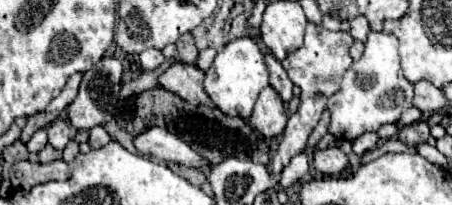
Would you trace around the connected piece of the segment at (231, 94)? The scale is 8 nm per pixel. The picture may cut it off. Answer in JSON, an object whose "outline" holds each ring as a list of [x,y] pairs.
{"outline":[[[238,38],[232,40],[228,46],[224,46],[222,52],[218,52],[214,64],[206,72],[204,90],[210,96],[210,100],[228,116],[240,116],[244,120],[250,118],[254,102],[262,88],[268,86],[268,70],[262,60],[262,50],[252,38]]]}

